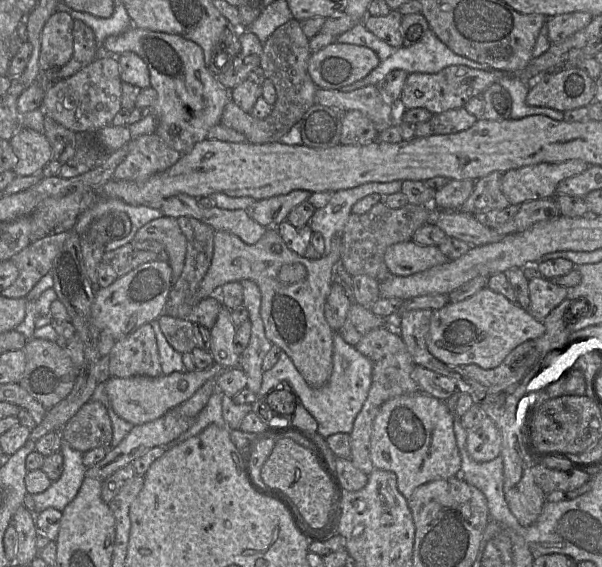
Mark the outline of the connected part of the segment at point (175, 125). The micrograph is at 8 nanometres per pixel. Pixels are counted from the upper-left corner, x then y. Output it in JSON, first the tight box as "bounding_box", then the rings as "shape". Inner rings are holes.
{"bounding_box":[101,25,231,152],"shape":[[[132,25],[122,34],[109,36],[101,46],[110,54],[126,52],[139,55],[147,64],[151,87],[157,92],[153,112],[157,118],[155,133],[172,149],[189,152],[196,143],[208,138],[211,127],[220,123],[231,91],[220,84],[205,64],[203,49],[177,34],[151,31]]]}

